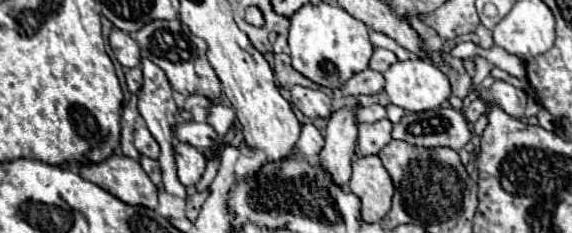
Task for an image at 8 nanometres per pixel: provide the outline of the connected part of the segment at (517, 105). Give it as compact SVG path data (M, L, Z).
M494 81L488 87L490 97L496 101L498 107L502 107L508 115L520 119L526 109L526 93L522 89L516 89L514 85L508 85L504 81Z

